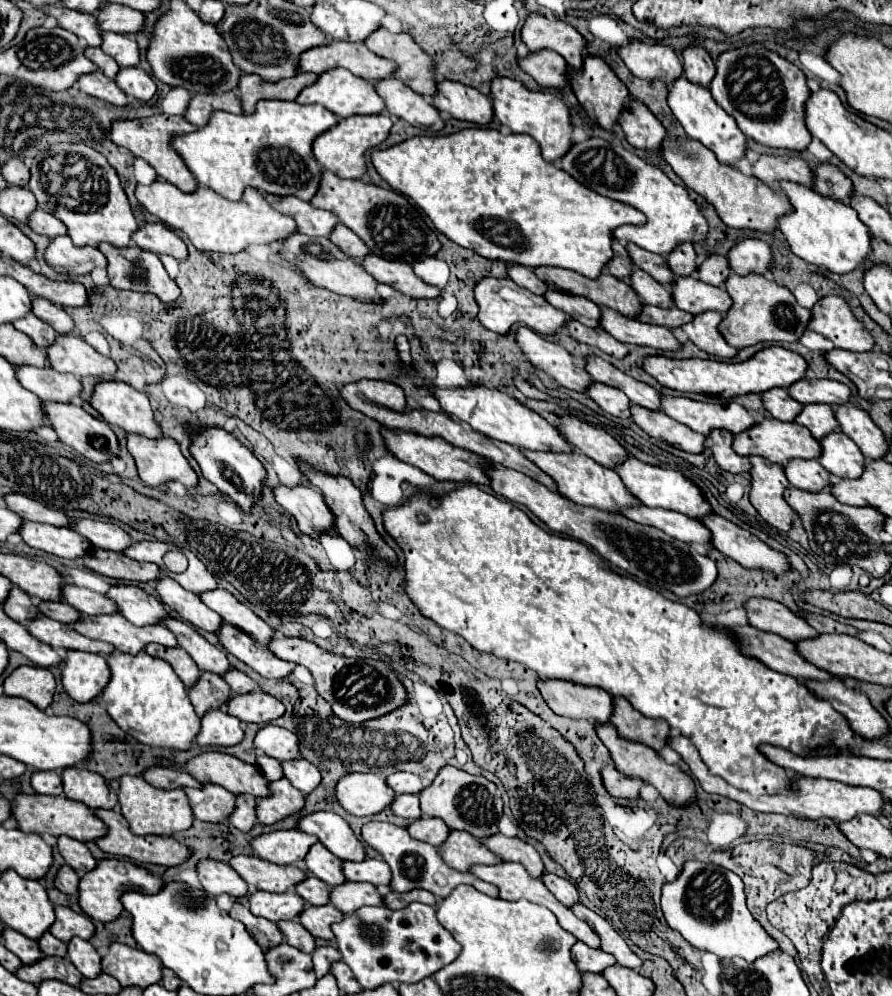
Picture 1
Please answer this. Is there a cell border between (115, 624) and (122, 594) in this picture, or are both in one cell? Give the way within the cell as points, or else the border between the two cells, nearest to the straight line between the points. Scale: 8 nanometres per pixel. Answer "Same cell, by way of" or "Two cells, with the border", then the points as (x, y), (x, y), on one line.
Two cells, with the border (120, 613), (121, 615), (123, 615), (123, 617), (126, 617), (131, 623), (133, 623), (133, 625), (136, 625), (137, 627), (164, 624)

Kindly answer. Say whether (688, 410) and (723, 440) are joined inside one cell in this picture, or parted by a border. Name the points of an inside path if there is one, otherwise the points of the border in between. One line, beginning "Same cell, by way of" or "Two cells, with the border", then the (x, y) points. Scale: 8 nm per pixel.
Two cells, with the border (709, 436), (710, 432), (713, 432), (714, 430), (729, 431), (729, 433), (732, 433), (734, 436)

